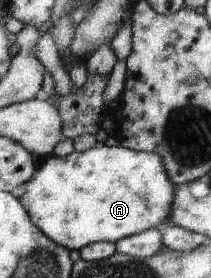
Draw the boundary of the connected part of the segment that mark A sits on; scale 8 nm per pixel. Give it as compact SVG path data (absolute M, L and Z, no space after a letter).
M99 143L83 153L73 151L65 157L48 157L23 187L25 192L19 199L31 215L31 221L59 245L78 251L92 243L117 243L124 237L150 229L160 229L162 225L166 225L168 219L170 220L176 193L176 186L160 153L137 151L123 146L110 147Z

